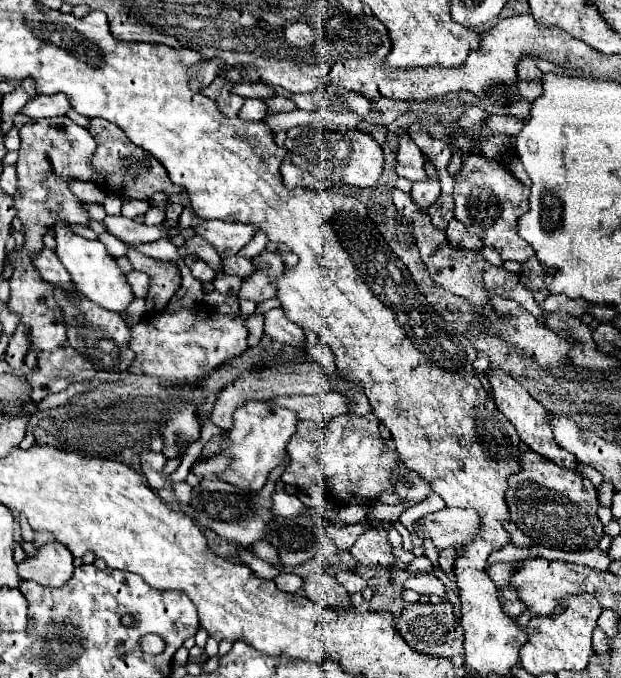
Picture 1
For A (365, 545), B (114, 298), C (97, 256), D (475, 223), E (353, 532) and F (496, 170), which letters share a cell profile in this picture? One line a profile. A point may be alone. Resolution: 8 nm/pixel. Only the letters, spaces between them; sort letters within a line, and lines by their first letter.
A
B C
D F
E

